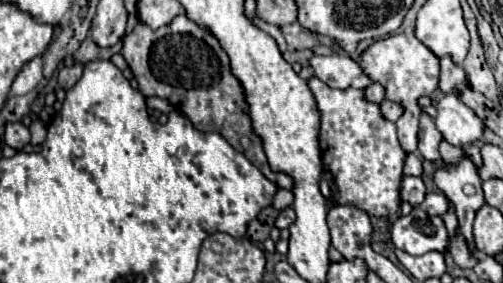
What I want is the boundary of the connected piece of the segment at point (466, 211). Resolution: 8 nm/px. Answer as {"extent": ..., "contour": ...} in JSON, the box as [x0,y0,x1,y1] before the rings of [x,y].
{"extent":[433,155,485,249],"contour":[[[463,155],[459,163],[435,169],[433,179],[435,179],[435,185],[455,205],[459,229],[465,235],[469,247],[475,249],[475,243],[471,243],[471,225],[473,225],[475,213],[485,205],[481,177],[477,173],[475,163],[471,161],[469,155]]]}

